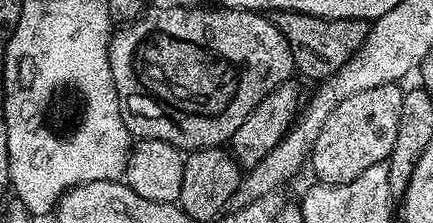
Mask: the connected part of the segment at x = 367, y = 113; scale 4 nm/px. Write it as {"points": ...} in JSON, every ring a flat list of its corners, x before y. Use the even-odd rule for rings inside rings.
{"points":[[397,83,382,84,374,88,366,88,366,92,358,92,358,96,350,96,350,100,342,100,330,116,326,116,326,124,322,124,322,132,313,144,310,153,310,168,317,174,319,181,325,186,341,186,350,184,366,168,379,162,387,163,390,152,394,148,394,140,398,137,398,116,402,116,402,100,404,90]]}

